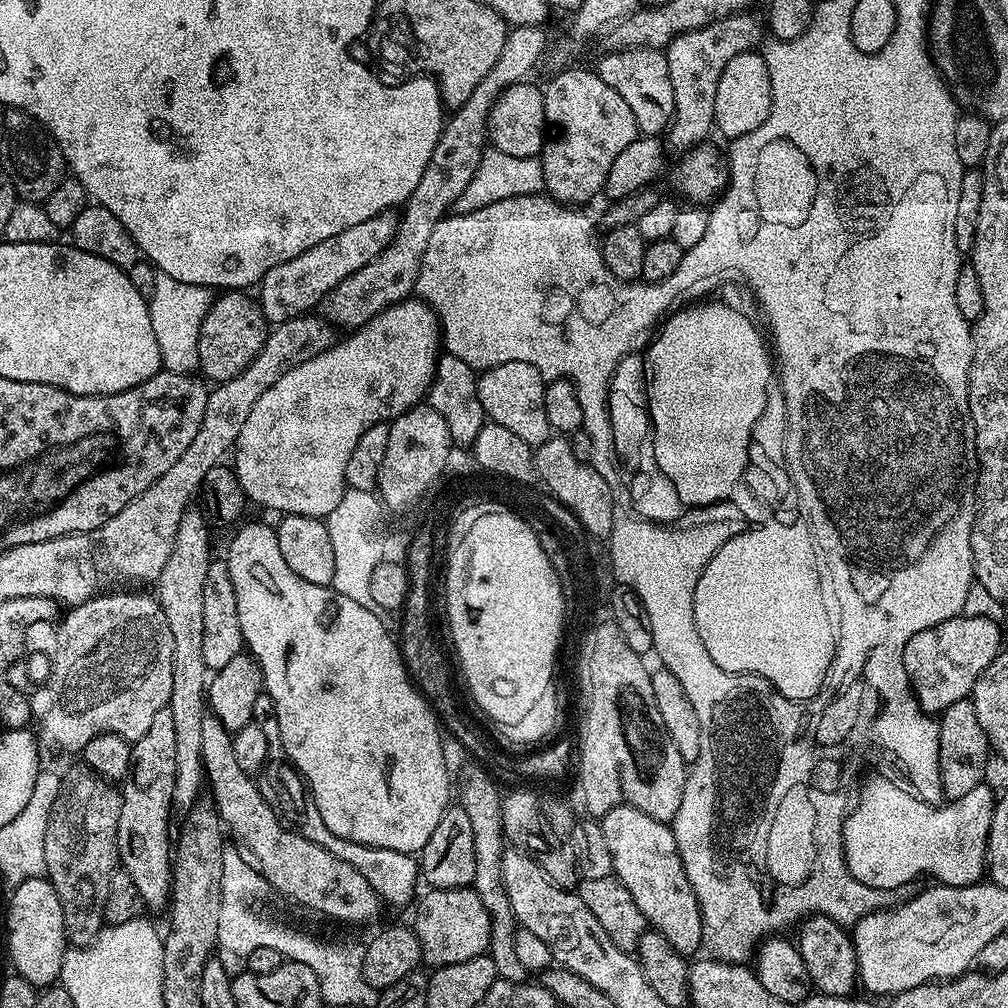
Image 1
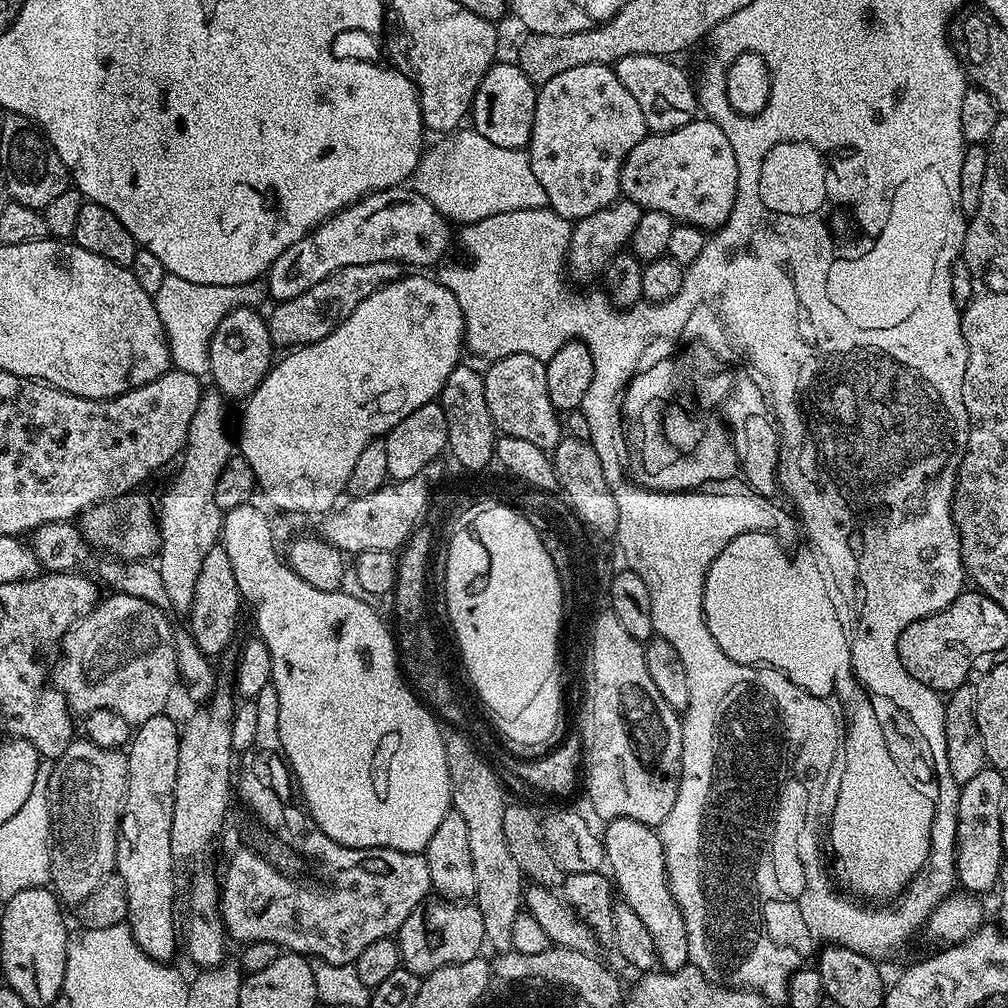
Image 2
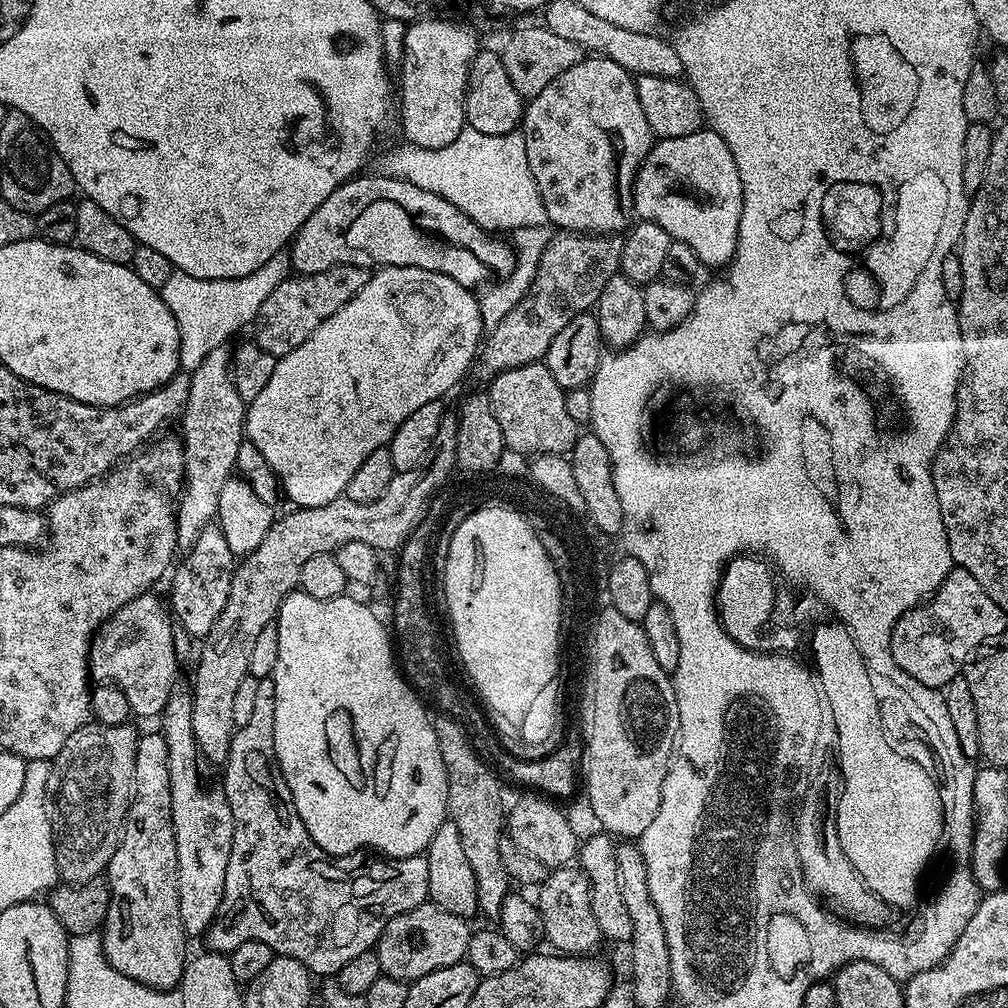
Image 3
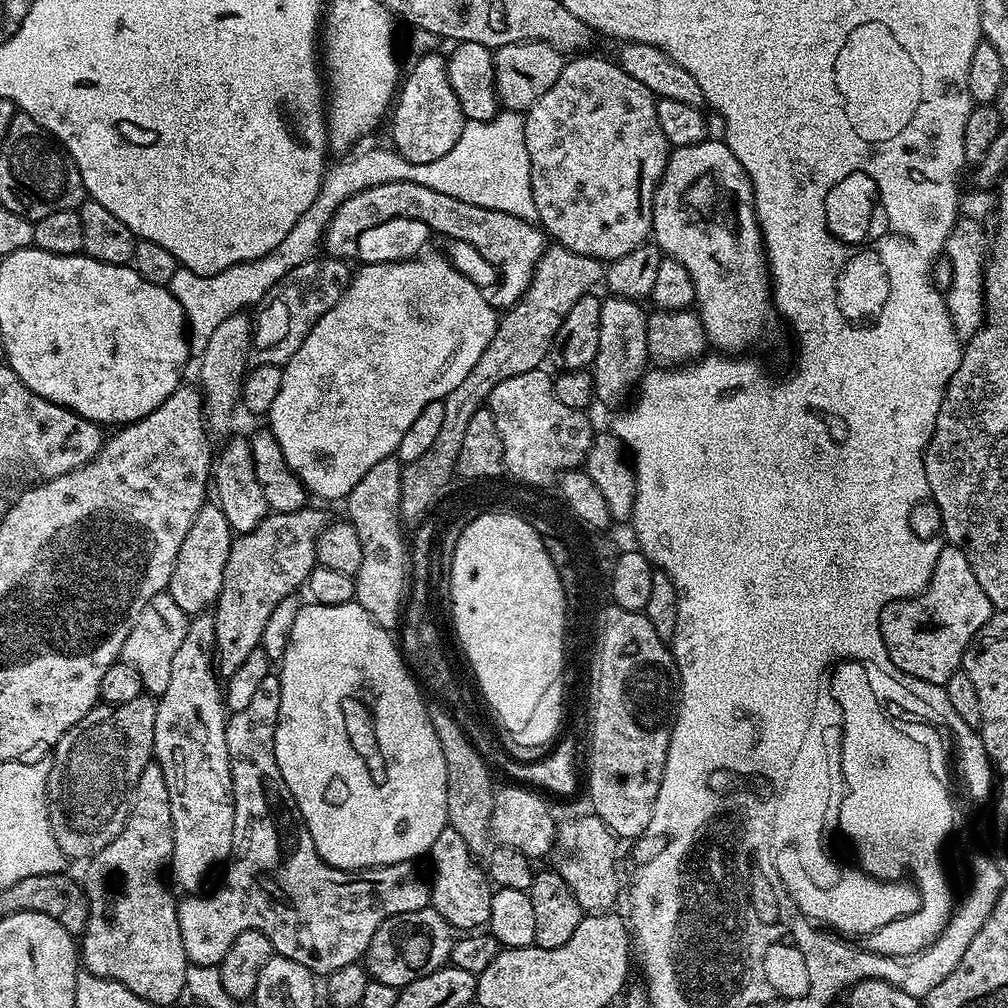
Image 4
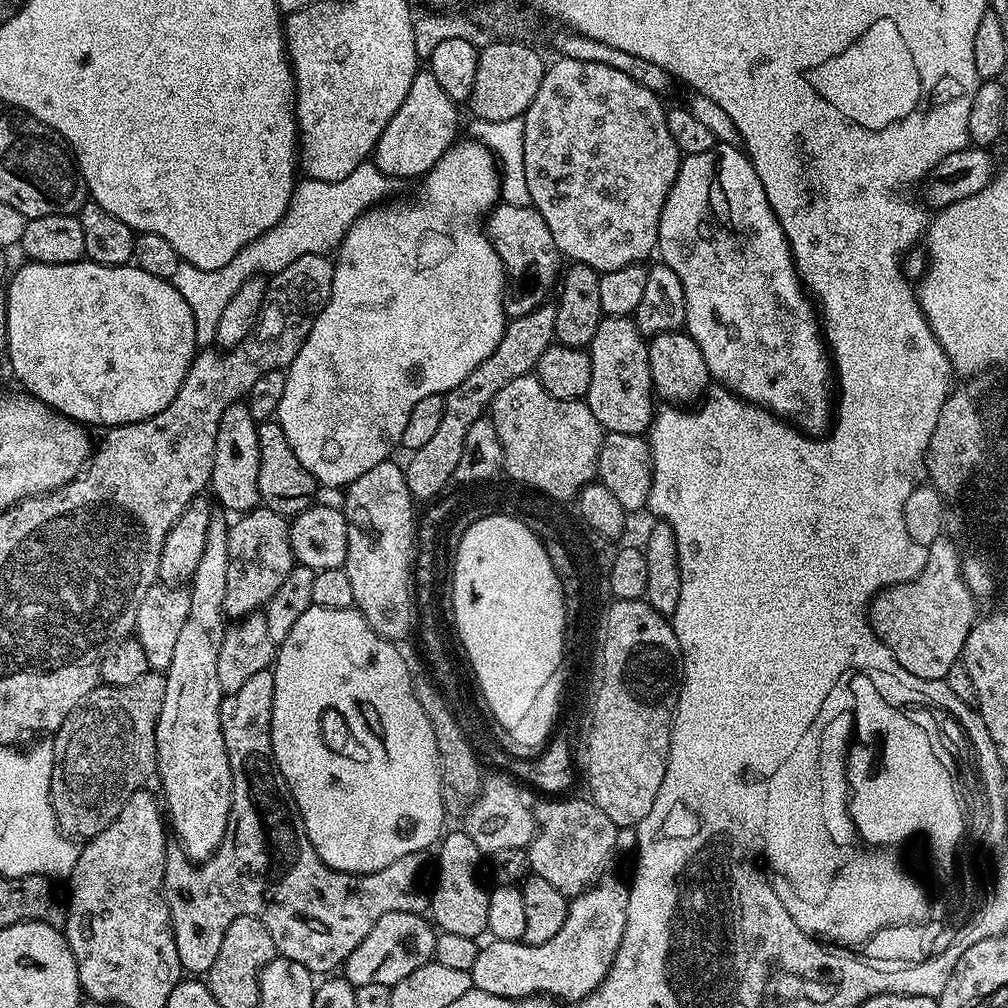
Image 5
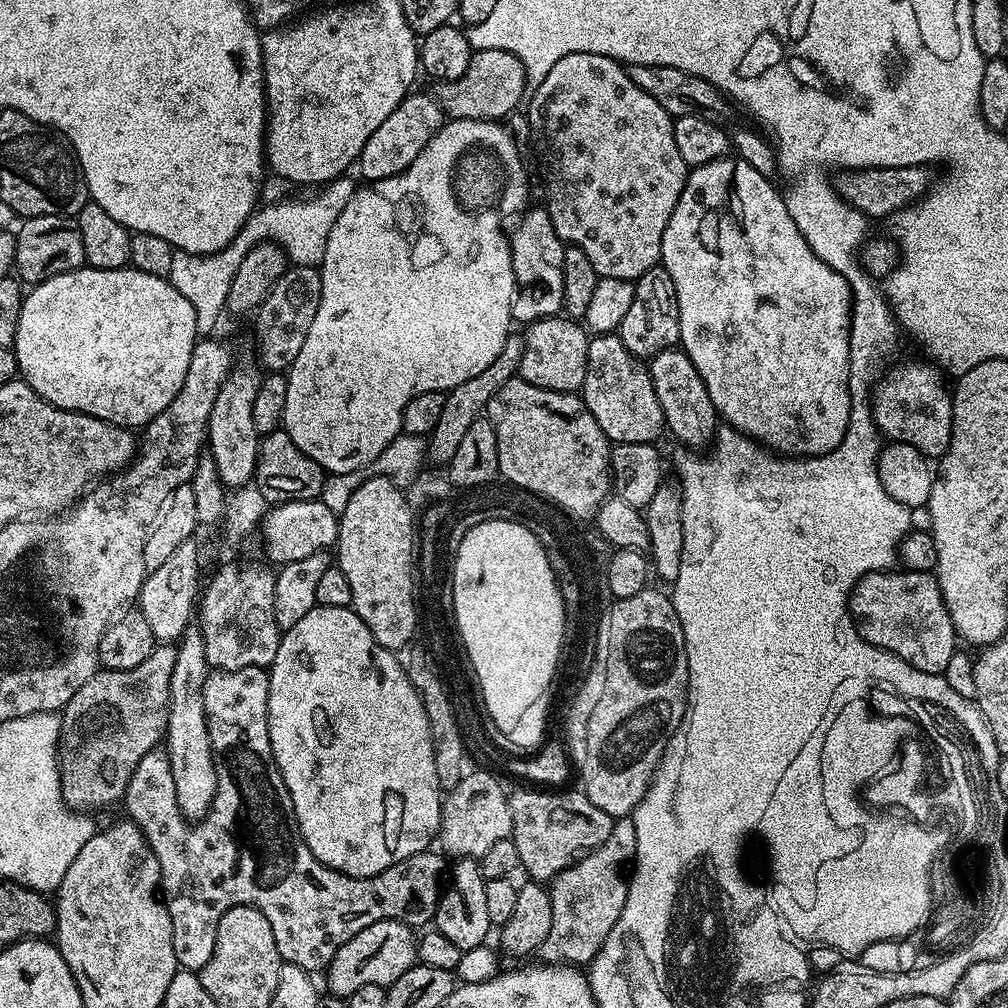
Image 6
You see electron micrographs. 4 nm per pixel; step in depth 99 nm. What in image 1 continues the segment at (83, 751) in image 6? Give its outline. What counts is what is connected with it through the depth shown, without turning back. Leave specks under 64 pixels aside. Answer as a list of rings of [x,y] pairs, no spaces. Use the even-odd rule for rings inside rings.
[[[91,770],[76,772],[63,781],[58,798],[50,810],[46,826],[46,878],[62,902],[64,934],[73,945],[91,944],[105,927],[104,907],[112,889],[112,879],[120,864],[118,818],[122,792],[115,783],[103,780]]]

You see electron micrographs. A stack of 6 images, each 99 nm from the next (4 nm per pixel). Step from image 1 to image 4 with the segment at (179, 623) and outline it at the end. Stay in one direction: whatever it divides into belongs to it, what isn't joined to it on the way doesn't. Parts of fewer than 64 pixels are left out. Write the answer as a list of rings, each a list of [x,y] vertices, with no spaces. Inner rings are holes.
[[[247,311],[234,313],[230,318],[226,318],[226,322],[221,322],[214,329],[214,334],[210,334],[210,342],[206,342],[206,346],[198,354],[200,360],[198,388],[204,401],[204,418],[207,427],[213,433],[226,431],[232,411],[238,408],[240,386],[244,383],[246,369],[250,364],[252,325],[253,321]]]

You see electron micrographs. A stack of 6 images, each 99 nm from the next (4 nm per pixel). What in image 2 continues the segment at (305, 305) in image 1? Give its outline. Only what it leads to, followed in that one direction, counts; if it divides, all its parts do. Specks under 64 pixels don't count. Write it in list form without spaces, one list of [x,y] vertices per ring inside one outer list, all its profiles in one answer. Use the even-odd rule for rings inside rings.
[[[411,187],[384,188],[381,192],[370,192],[361,200],[356,200],[347,208],[335,212],[310,234],[306,234],[298,243],[290,246],[290,250],[283,252],[266,273],[268,292],[276,302],[298,298],[298,294],[306,294],[306,290],[318,286],[318,282],[322,282],[339,268],[386,262],[390,256],[391,259],[403,262],[405,265],[416,264],[423,256],[428,260],[436,260],[447,250],[448,239],[451,236],[453,239],[454,232],[448,228],[451,227],[449,221],[444,219],[444,215],[425,196],[418,194]]]

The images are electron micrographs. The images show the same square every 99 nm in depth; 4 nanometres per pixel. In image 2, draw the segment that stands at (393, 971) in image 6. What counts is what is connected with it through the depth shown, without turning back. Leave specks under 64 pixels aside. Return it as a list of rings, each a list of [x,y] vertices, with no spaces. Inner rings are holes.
[[[429,898],[402,922],[394,937],[400,952],[400,963],[421,978],[442,966],[477,959],[485,947],[482,914],[472,902],[453,902],[443,898]]]

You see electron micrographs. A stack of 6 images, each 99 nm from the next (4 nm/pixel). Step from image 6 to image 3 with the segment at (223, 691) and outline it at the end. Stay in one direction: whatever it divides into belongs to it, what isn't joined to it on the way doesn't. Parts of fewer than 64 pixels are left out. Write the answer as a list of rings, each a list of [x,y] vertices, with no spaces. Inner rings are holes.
[[[260,678],[256,685],[254,710],[250,719],[232,733],[228,758],[222,768],[223,787],[234,818],[228,863],[230,890],[224,893],[218,919],[208,928],[207,947],[213,952],[230,954],[242,946],[242,942],[266,942],[275,955],[289,956],[302,962],[313,977],[332,978],[342,970],[342,966],[346,966],[346,962],[375,949],[386,922],[428,900],[426,859],[419,855],[372,858],[376,860],[368,860],[365,864],[357,858],[333,862],[328,853],[318,847],[314,838],[310,838],[302,818],[298,818],[298,810],[274,754],[274,682],[271,678]]]

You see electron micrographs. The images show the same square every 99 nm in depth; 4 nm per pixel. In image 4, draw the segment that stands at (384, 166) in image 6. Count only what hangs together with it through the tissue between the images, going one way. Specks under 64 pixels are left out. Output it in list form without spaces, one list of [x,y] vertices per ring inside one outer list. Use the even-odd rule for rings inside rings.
[[[433,50],[427,52],[425,56],[415,57],[412,69],[407,69],[406,75],[403,77],[402,83],[398,89],[398,95],[394,101],[394,107],[390,112],[390,121],[392,120],[392,140],[391,147],[395,148],[398,154],[402,154],[402,158],[406,158],[410,162],[434,162],[434,158],[442,158],[442,154],[447,154],[454,146],[454,142],[458,142],[458,134],[462,134],[462,126],[466,123],[462,114],[462,106],[458,106],[458,98],[454,95],[454,86],[450,86],[450,78],[448,77],[448,61],[443,55],[439,56],[439,51]]]

